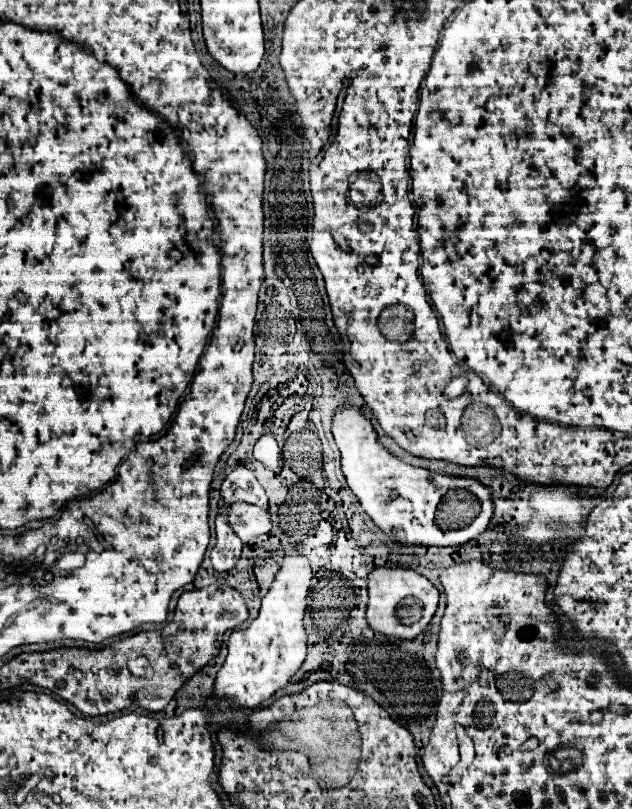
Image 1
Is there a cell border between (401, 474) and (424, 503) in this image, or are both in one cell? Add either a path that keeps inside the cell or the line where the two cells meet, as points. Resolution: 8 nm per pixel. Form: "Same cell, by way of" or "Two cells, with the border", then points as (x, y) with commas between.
Same cell, by way of (409, 491)

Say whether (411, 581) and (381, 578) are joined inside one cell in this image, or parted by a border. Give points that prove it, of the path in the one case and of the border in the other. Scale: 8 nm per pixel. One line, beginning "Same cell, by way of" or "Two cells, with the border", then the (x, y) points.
Same cell, by way of (411, 583)

